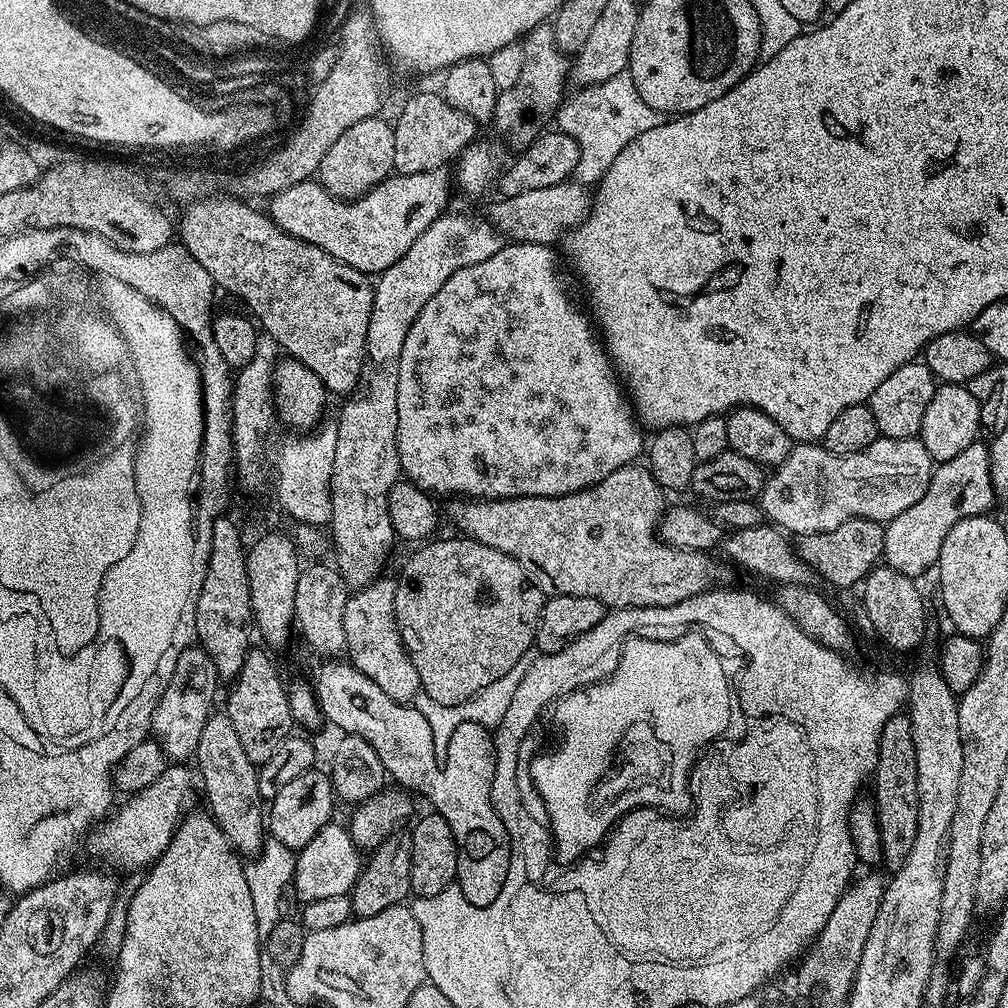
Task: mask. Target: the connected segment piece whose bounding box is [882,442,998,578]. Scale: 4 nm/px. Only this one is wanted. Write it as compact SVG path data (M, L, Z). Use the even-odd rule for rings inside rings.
M977 442L966 446L955 458L939 461L933 467L930 486L910 510L884 524L883 563L913 578L920 578L927 568L937 567L946 534L967 516L986 516L998 497L990 478L989 445Z

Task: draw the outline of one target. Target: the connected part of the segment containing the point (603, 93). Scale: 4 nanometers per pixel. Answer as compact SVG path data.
M627 71L619 72L614 78L606 78L606 82L589 84L576 91L580 92L573 96L571 93L560 105L554 124L559 131L570 134L570 138L578 142L580 157L574 176L579 183L592 186L610 170L614 158L618 158L634 138L661 124L662 116L642 102L642 94L638 94L638 86L634 86L634 78Z

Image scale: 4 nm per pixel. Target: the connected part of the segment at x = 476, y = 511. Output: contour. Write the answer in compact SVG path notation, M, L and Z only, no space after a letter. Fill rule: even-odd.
M633 462L614 470L614 474L606 474L604 480L597 484L591 484L588 488L578 490L574 494L565 496L523 496L522 498L510 498L509 500L474 500L471 498L456 498L451 501L448 512L452 515L452 520L461 528L463 535L469 540L477 540L494 550L502 550L510 558L517 560L524 571L528 574L528 579L544 593L545 597L565 596L574 594L578 598L598 598L598 602L604 604L605 609L615 610L618 608L669 608L678 602L682 602L691 596L697 596L703 592L715 589L721 583L724 576L724 568L706 552L691 552L685 548L671 548L665 544L658 535L660 520L666 511L664 504L665 489L652 477L652 469L640 462Z

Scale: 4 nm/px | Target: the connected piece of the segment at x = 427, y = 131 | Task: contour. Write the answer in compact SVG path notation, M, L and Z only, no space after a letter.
M439 91L420 92L412 96L400 108L394 119L394 169L399 174L422 174L426 170L434 170L451 165L460 153L477 139L478 124L464 113L460 113L444 100Z

